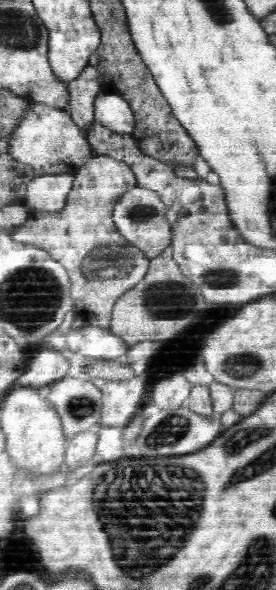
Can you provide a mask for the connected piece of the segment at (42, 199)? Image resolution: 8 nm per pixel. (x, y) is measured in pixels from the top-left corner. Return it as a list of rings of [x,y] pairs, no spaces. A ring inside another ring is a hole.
[[[73,172],[35,175],[25,185],[24,203],[26,207],[41,209],[42,212],[60,209],[66,201],[66,195],[68,195],[73,181]]]

